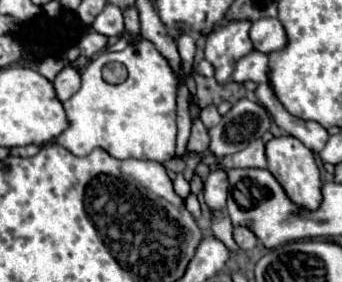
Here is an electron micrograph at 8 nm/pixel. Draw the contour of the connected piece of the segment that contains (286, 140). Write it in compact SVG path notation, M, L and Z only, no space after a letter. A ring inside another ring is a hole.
M274 137L272 141L266 143L266 157L268 171L282 185L288 199L302 211L316 211L322 203L322 179L312 151L304 147L296 137Z

